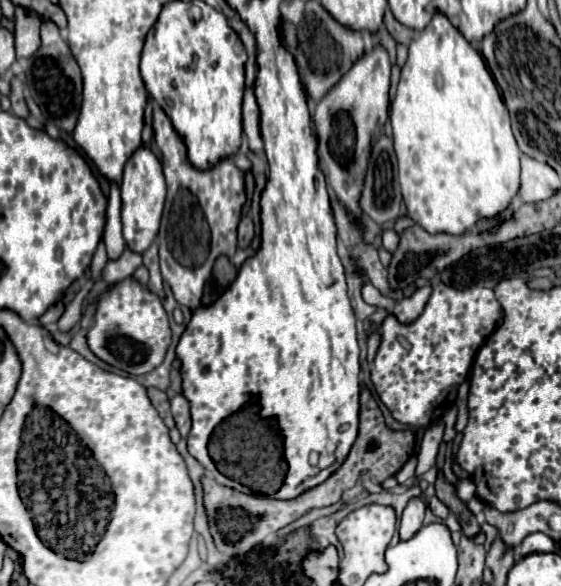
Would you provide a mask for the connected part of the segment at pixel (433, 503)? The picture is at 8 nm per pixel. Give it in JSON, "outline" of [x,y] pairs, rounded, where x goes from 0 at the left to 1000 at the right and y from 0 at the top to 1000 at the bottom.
{"outline":[[[770,848],[763,862],[766,862],[770,875],[774,875],[781,886],[788,886],[788,889],[795,889],[795,882],[802,879],[802,869],[799,869],[799,865],[795,865],[795,862],[791,862],[791,858],[781,852],[781,848]]]}

